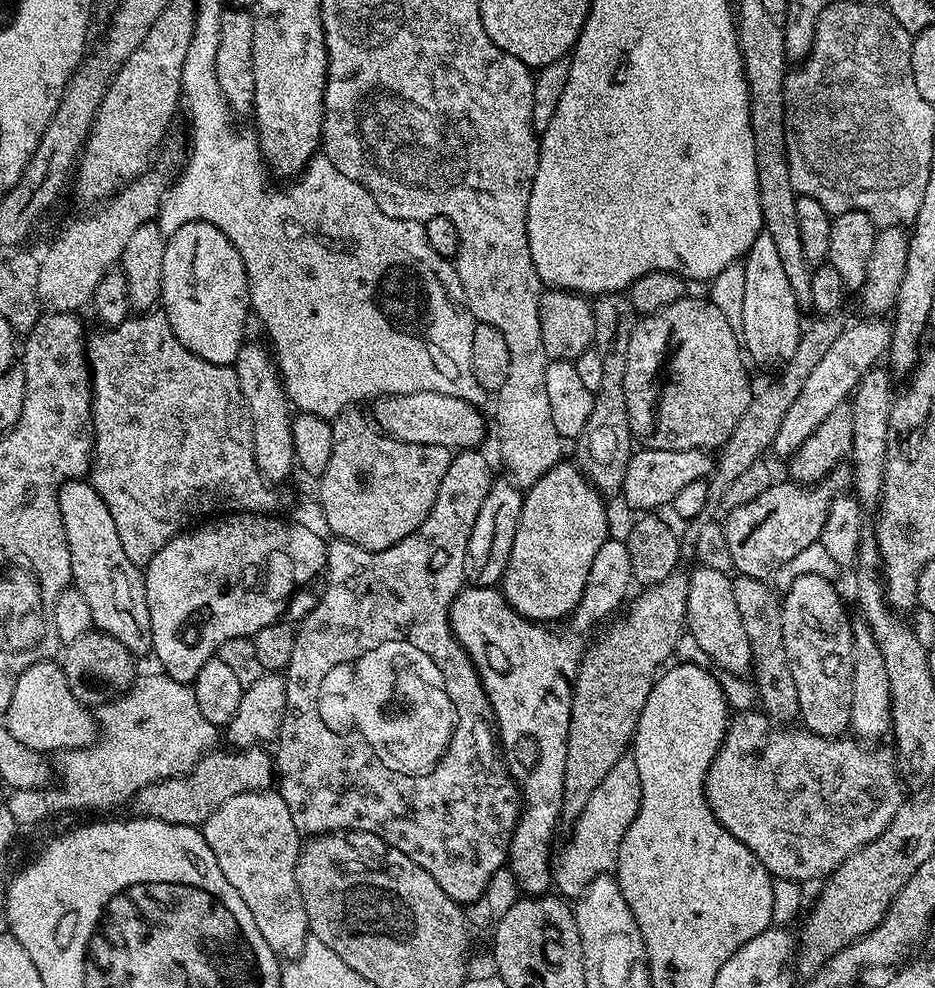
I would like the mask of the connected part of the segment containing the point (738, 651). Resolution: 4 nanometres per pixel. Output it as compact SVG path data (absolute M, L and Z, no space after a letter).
M699 566L691 569L686 628L694 642L706 650L715 667L744 674L752 667L752 647L750 638L746 638L746 626L742 626L742 618L738 614L732 581L733 577L726 572Z

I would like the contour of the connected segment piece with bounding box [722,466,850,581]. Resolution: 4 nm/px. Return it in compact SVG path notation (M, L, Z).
M847 467L833 469L818 484L805 486L795 482L773 482L754 502L731 509L723 517L726 543L734 558L734 569L741 576L767 581L775 577L777 570L786 566L794 554L806 550L806 546L819 541L826 526L826 514L834 498L847 493L850 488L850 472Z

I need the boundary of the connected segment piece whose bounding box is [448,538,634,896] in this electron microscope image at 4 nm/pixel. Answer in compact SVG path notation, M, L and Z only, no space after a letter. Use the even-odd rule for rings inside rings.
M609 538L600 547L598 554L594 554L594 566L590 566L584 593L580 603L576 605L576 611L570 616L572 628L560 628L564 626L553 626L548 622L526 619L512 609L510 602L504 600L504 593L499 587L465 586L448 607L448 621L452 627L452 633L474 662L482 686L488 695L504 765L507 766L513 782L520 789L522 811L508 847L508 864L516 871L516 884L524 891L521 893L527 893L528 896L543 896L554 884L553 877L550 875L548 839L555 834L556 824L558 825L560 820L560 799L564 777L564 738L566 729L570 726L572 686L576 672L580 668L582 655L580 632L594 627L596 620L607 621L629 599L628 587L633 587L633 584L630 550L627 543L623 539Z

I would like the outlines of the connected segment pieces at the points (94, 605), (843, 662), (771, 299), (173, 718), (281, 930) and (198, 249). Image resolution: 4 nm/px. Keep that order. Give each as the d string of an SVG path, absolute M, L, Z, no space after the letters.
M81 478L60 488L58 506L62 514L62 526L66 530L66 542L70 546L72 584L86 597L93 625L99 631L110 634L110 638L118 638L118 642L122 642L122 646L126 646L126 650L130 650L133 656L147 657L152 651L152 631L150 606L146 606L144 573L137 564L130 562L130 558L126 558L126 550L122 550L122 541L118 538L118 530L114 526L114 518L110 518L106 502L102 502L102 498L92 489L87 479Z
M802 574L802 578L796 578L783 593L780 609L782 610L782 642L786 650L790 674L794 674L794 686L798 686L799 719L807 731L819 736L840 738L850 728L854 638L852 620L844 609L844 600L840 597L839 590L832 583L833 581L827 576Z
M760 233L754 240L754 245L744 258L743 266L746 273L745 303L742 305L742 346L750 351L755 365L783 365L798 346L802 331L802 312L783 271L775 243L767 233Z
M163 674L157 676L141 675L136 683L131 688L121 691L117 700L112 700L109 704L104 704L100 709L95 709L94 719L98 725L98 739L95 744L89 744L87 748L66 748L59 753L54 760L55 775L60 775L60 788L52 788L53 786L45 786L32 789L15 789L11 793L13 795L6 800L6 807L10 810L10 814L14 814L17 825L24 826L24 824L36 824L39 820L44 820L47 816L52 816L55 812L64 812L67 808L84 808L87 804L93 804L96 808L116 808L119 804L127 805L132 797L138 794L138 790L142 790L151 784L157 784L160 780L169 780L175 776L185 776L190 769L198 763L209 752L217 747L216 732L218 732L217 725L209 722L205 716L202 715L202 709L198 707L198 698L194 698L191 687L182 682L178 682L174 678Z
M279 791L234 794L234 798L222 802L222 806L210 814L210 818L202 825L202 831L206 846L214 850L214 858L222 874L226 874L226 882L230 882L230 886L242 894L242 902L246 902L246 907L254 917L254 926L258 926L262 938L266 938L266 946L270 946L270 950L274 950L280 958L297 956L310 936L306 906L296 881L296 863L302 855L302 834L294 826L294 818L290 818L290 806L286 806Z
M188 220L184 222L181 228L176 228L173 232L170 232L164 245L164 253L162 254L162 290L160 291L160 304L162 305L162 311L168 315L168 321L178 338L178 342L182 342L182 346L186 346L186 350L198 354L198 358L206 358L206 362L226 364L229 366L235 365L236 359L238 358L238 350L242 350L242 346L246 343L244 323L247 322L248 316L250 320L248 279L246 278L246 270L244 269L244 263L238 254L238 250L230 242L230 238L226 238L226 234L222 234L222 230L218 230L213 224L207 224L201 220Z

